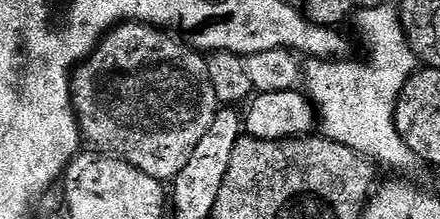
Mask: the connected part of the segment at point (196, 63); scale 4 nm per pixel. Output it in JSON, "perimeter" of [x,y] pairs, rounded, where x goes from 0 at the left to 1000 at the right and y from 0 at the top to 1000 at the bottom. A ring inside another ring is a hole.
{"perimeter":[[[282,100],[255,128],[225,187],[216,233],[173,306],[161,352],[161,470],[170,484],[170,539],[180,553],[180,598],[195,653],[200,639],[211,671],[225,676],[216,685],[227,699],[257,712],[264,731],[282,731],[293,758],[302,758],[364,831],[395,826],[398,804],[411,795],[411,776],[420,776],[420,740],[430,740],[430,721],[439,721],[439,685],[448,685],[448,648],[457,648],[457,630],[466,630],[466,594],[475,594],[475,575],[484,575],[484,539],[502,493],[493,429],[484,429],[484,374],[475,374],[470,256],[436,219],[405,160],[314,100]]]}

